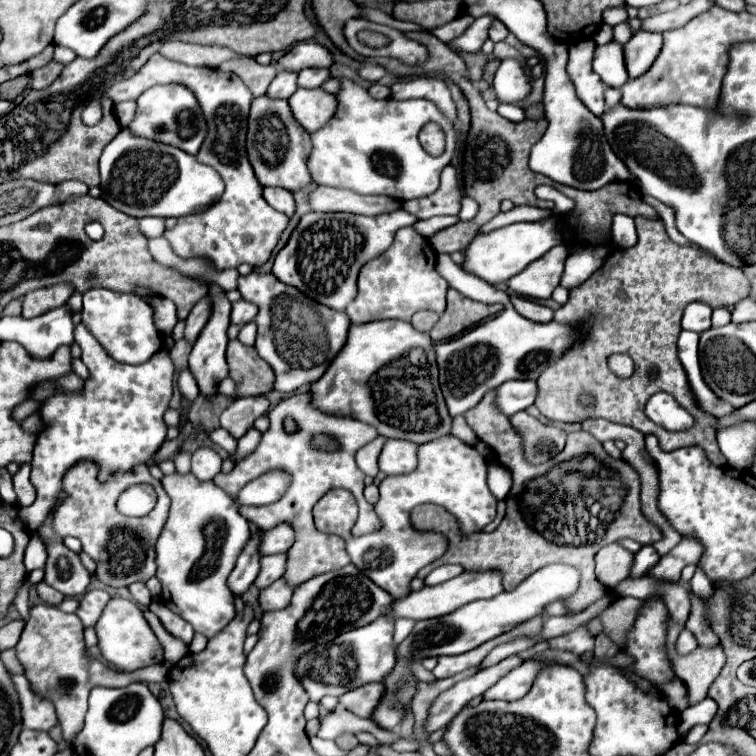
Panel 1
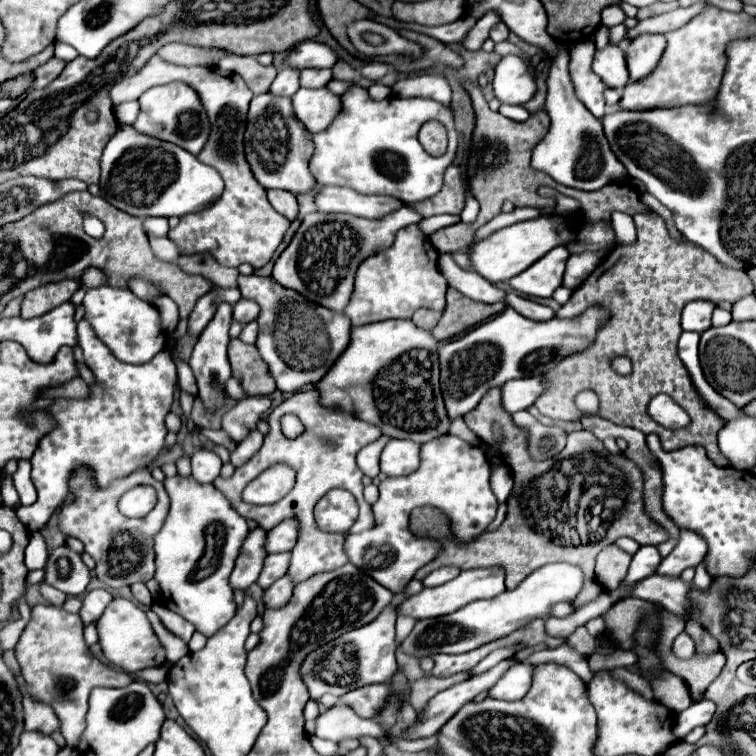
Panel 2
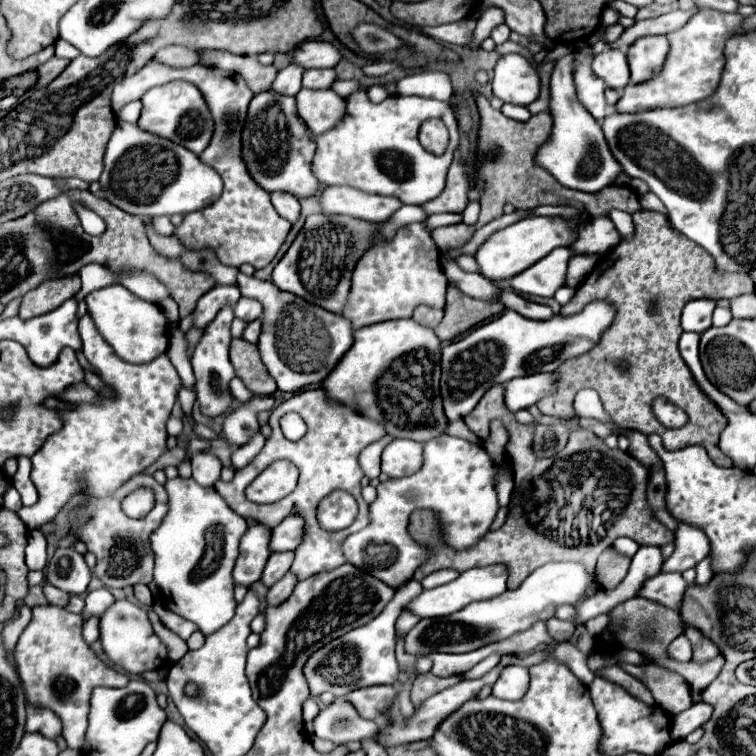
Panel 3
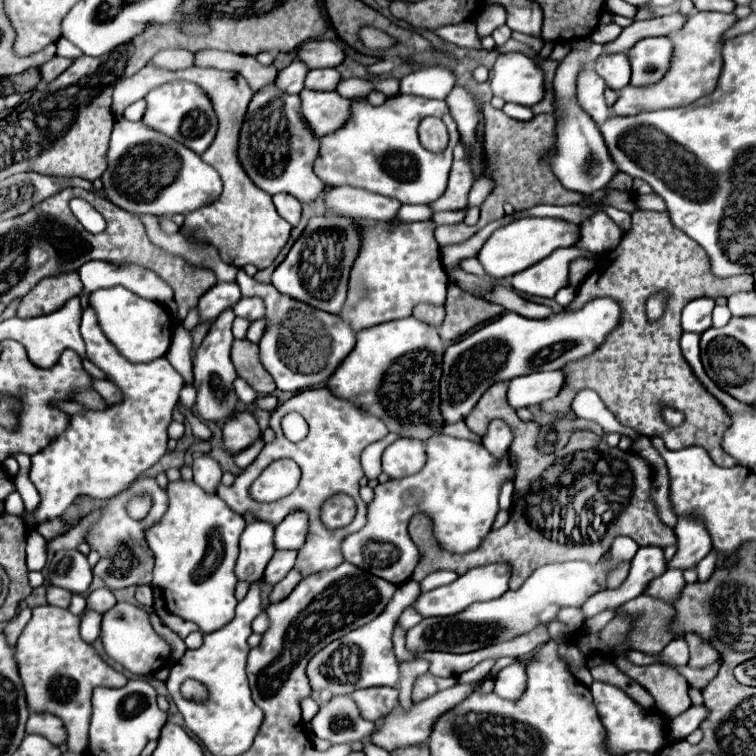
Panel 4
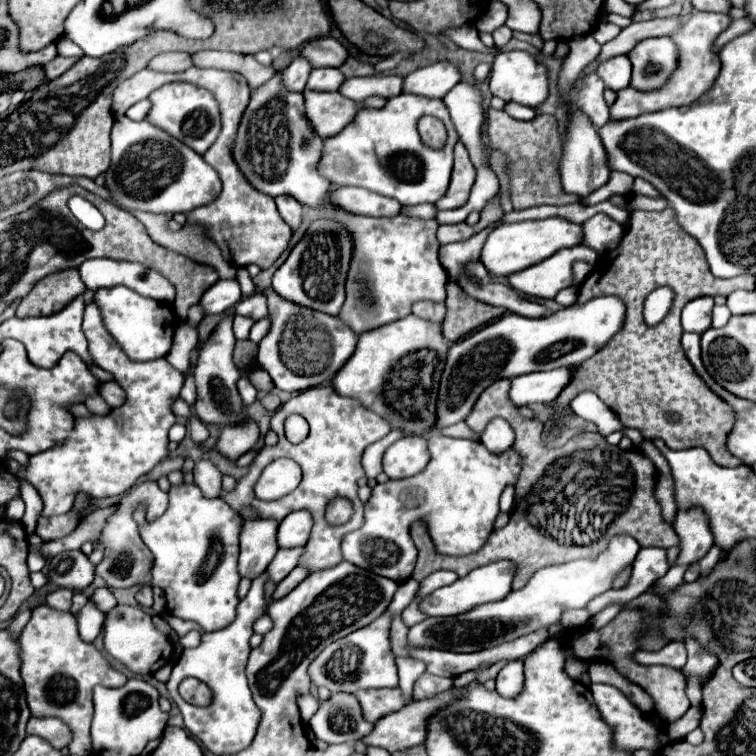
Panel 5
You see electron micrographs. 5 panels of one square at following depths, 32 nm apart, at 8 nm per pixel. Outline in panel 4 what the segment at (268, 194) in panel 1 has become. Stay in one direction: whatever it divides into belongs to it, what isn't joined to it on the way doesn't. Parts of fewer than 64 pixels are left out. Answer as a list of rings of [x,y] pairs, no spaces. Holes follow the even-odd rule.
[[[276,194],[272,196],[272,200],[274,200],[278,214],[292,226],[298,226],[300,216],[302,216],[302,204],[294,196],[288,196],[288,194]]]

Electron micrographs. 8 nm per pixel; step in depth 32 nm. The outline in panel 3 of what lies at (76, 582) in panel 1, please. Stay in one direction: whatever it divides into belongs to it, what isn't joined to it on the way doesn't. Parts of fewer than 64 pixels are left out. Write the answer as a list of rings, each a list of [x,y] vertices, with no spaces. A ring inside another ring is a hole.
[[[76,542],[72,548],[58,548],[46,566],[46,580],[48,584],[68,592],[68,594],[84,594],[92,572],[84,560],[82,554],[86,554],[88,548],[82,542]]]

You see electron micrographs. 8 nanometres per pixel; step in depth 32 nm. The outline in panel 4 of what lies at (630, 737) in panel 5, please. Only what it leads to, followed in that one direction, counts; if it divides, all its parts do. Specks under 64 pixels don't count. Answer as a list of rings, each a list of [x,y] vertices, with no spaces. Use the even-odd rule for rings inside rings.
[[[592,682],[590,692],[594,696],[596,710],[600,712],[602,724],[608,728],[608,750],[628,754],[634,750],[658,752],[666,744],[666,718],[656,714],[654,710],[644,710],[632,698],[628,698],[620,688],[604,682]]]

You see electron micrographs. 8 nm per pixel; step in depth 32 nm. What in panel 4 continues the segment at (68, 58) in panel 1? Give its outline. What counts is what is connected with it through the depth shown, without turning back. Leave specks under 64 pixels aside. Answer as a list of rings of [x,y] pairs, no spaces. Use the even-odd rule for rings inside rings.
[[[61,37],[58,39],[56,44],[56,55],[66,58],[75,59],[82,55],[82,52],[79,48],[73,45],[71,42]]]

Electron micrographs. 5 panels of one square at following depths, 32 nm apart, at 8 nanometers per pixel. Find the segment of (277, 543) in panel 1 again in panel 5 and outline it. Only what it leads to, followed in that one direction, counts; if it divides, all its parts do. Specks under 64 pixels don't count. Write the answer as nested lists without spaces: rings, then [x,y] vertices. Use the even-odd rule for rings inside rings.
[[[296,510],[288,514],[278,528],[278,546],[280,548],[294,548],[304,546],[310,538],[314,520],[308,510]]]

